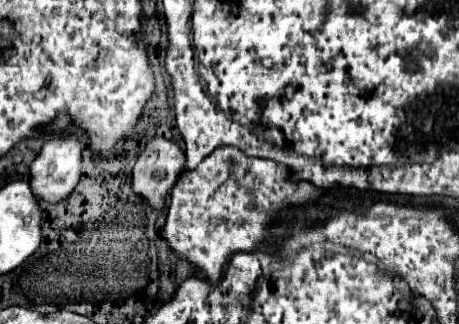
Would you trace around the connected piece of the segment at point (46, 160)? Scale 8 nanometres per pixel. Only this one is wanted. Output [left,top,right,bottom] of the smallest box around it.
[31,133,83,201]

